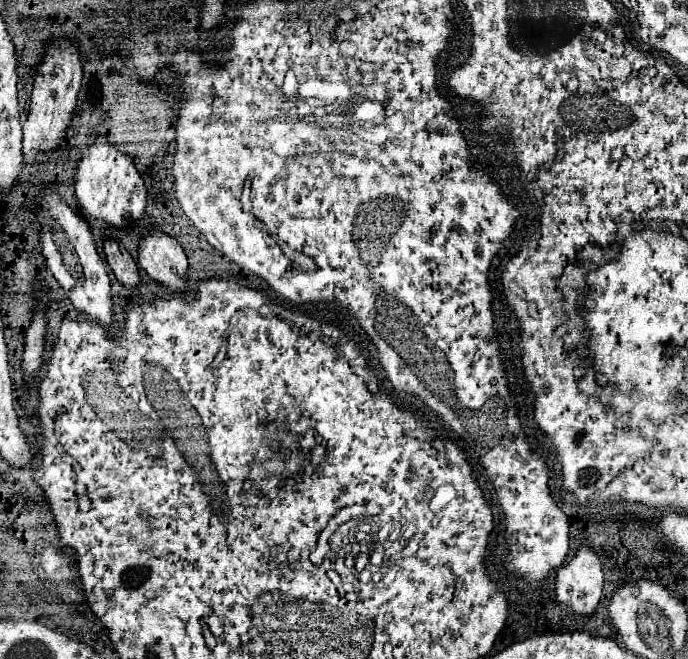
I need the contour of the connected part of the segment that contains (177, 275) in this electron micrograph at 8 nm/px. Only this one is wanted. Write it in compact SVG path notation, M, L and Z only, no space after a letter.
M149 233L139 247L139 267L173 291L187 287L187 255L181 245L165 233Z

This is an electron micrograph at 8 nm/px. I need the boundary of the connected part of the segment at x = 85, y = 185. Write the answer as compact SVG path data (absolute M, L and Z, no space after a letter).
M97 137L89 143L87 151L83 153L79 167L75 171L75 193L79 205L85 209L87 215L105 221L111 227L123 229L127 221L135 217L135 221L145 217L147 207L147 191L143 177L137 173L133 161L109 145L107 139Z

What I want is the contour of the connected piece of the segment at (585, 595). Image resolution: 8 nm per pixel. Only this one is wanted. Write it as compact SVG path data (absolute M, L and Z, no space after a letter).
M581 547L577 555L557 571L555 591L559 603L565 603L575 615L593 615L603 591L599 557L589 547Z

